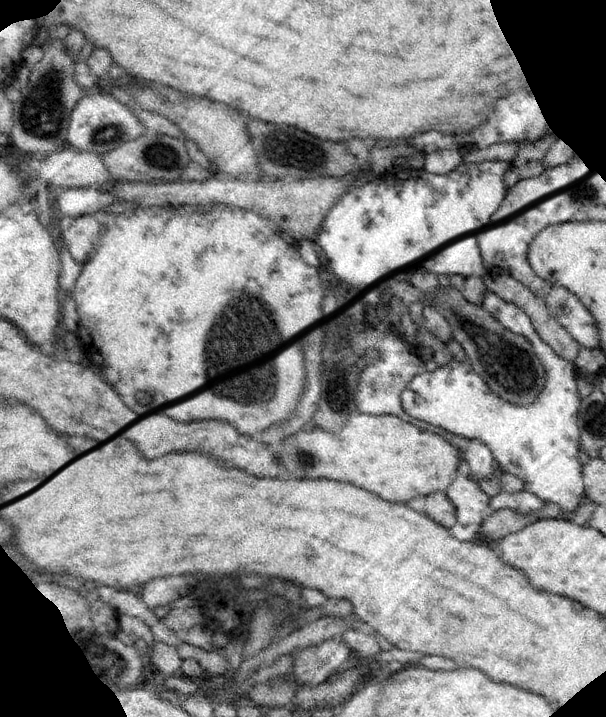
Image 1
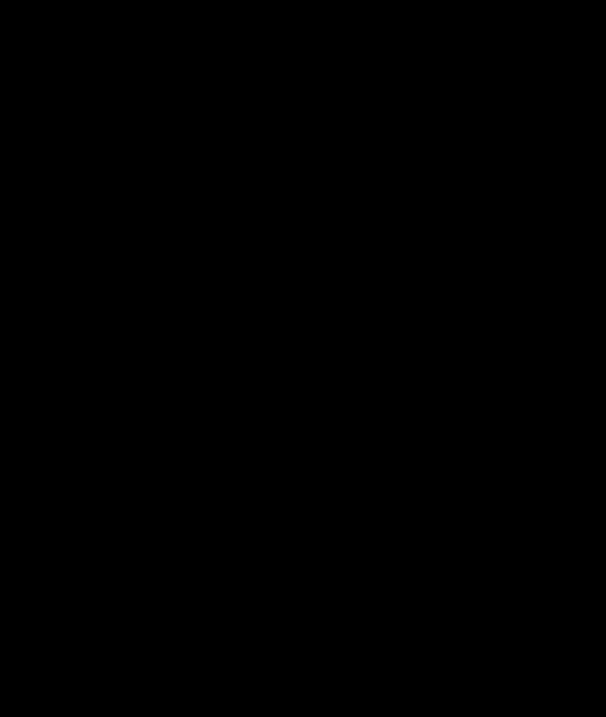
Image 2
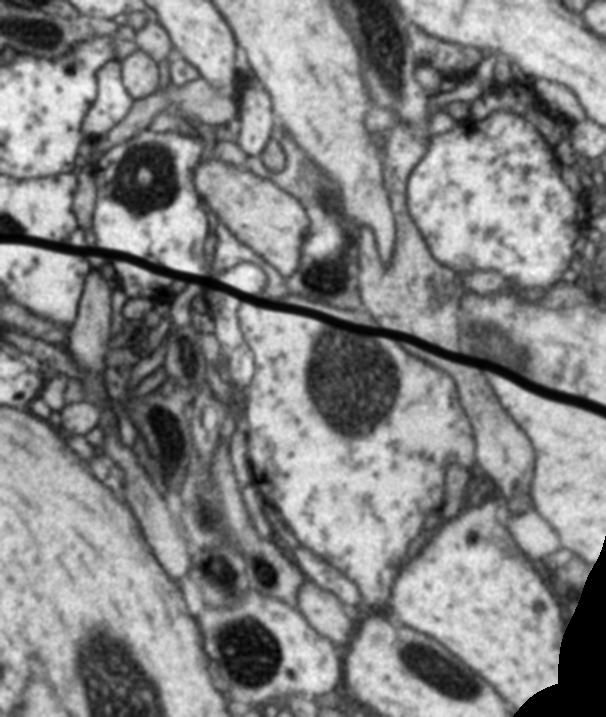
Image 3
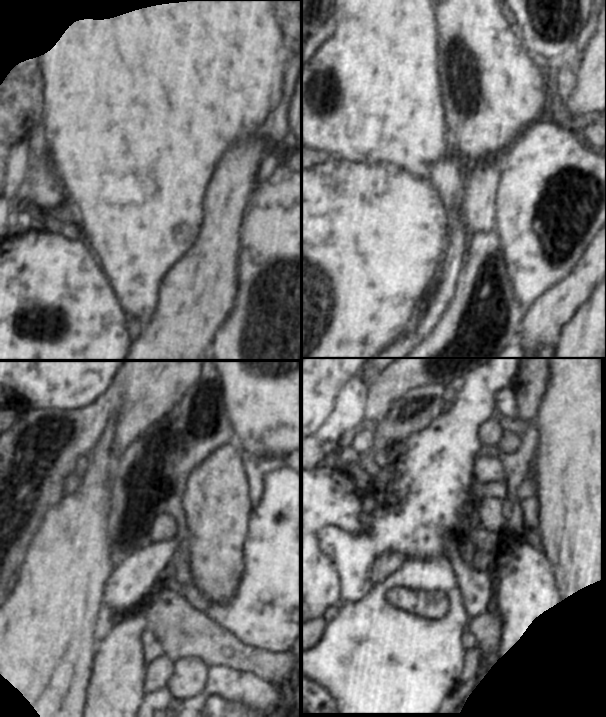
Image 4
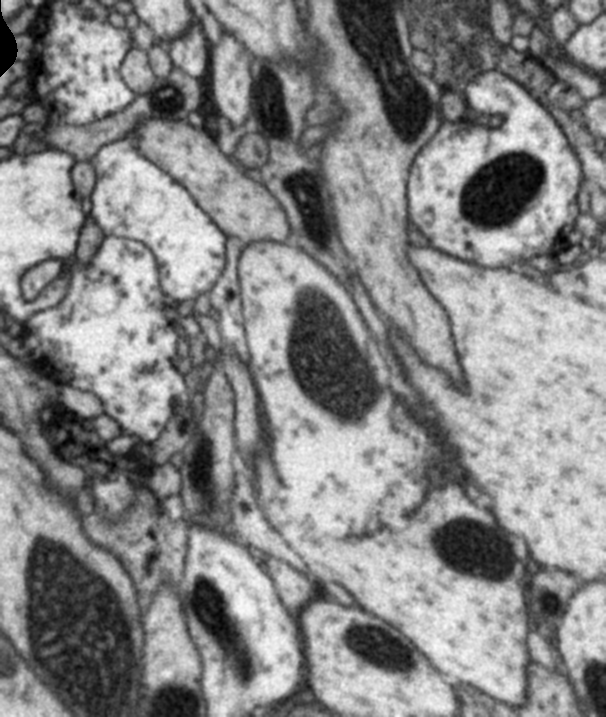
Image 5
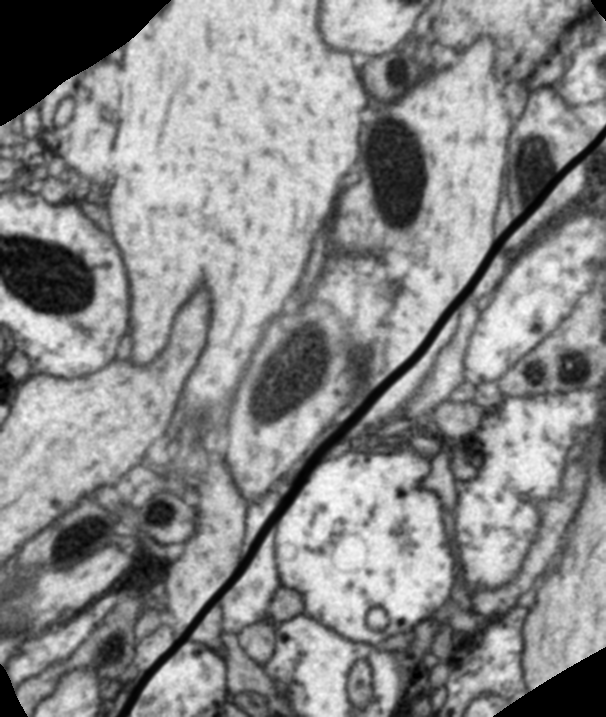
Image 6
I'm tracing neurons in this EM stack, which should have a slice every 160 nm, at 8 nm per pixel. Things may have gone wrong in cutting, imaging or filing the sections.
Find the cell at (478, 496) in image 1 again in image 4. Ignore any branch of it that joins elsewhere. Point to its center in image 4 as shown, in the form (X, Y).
(131, 580)

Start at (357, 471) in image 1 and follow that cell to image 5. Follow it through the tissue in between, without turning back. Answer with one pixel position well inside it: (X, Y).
(241, 208)

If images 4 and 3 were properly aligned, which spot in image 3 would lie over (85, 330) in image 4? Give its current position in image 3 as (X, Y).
(464, 227)

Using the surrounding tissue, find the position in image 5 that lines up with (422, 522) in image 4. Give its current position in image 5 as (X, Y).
(95, 339)

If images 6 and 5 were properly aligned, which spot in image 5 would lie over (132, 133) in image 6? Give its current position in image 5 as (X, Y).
(579, 328)

